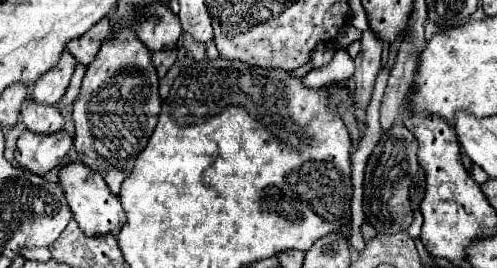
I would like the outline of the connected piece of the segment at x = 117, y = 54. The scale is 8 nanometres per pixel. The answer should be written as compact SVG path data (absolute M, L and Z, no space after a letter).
M123 30L113 40L107 40L87 66L81 92L73 102L75 150L85 166L103 176L115 196L119 196L123 180L147 146L159 112L159 78L151 64L151 52L131 30Z

